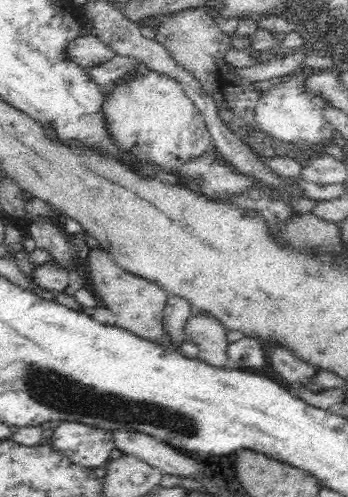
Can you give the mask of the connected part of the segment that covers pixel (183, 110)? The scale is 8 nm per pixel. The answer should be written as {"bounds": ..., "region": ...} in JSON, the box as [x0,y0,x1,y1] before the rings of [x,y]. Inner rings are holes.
{"bounds":[103,74,214,171],"region":[[[135,74],[112,87],[103,103],[110,136],[135,161],[153,163],[166,171],[178,171],[185,163],[214,150],[204,116],[181,85],[166,74]]]}

